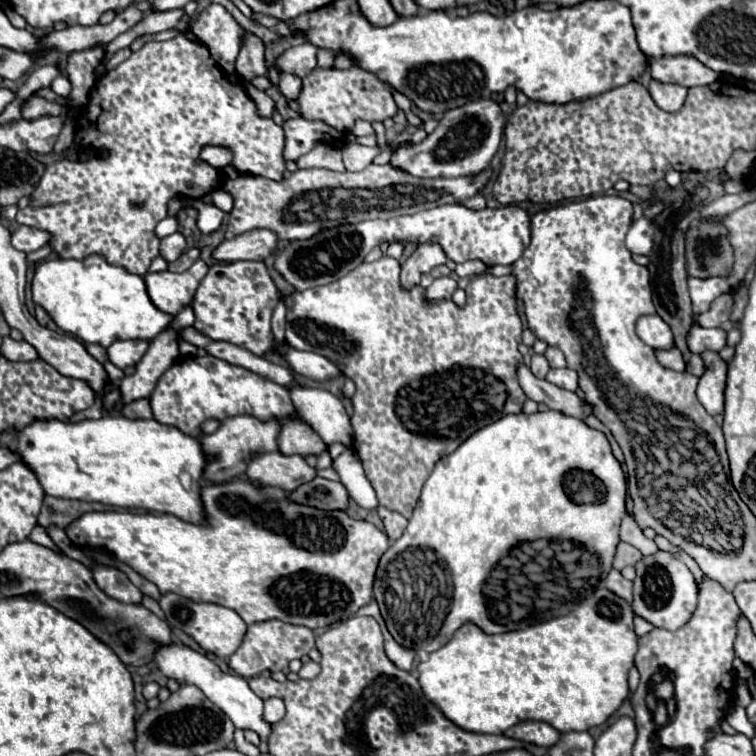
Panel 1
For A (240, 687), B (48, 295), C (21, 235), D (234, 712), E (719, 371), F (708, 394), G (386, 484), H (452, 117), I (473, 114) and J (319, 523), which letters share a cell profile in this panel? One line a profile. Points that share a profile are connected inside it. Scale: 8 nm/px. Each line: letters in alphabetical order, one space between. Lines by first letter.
A D
B
C
E F
G
H I
J

